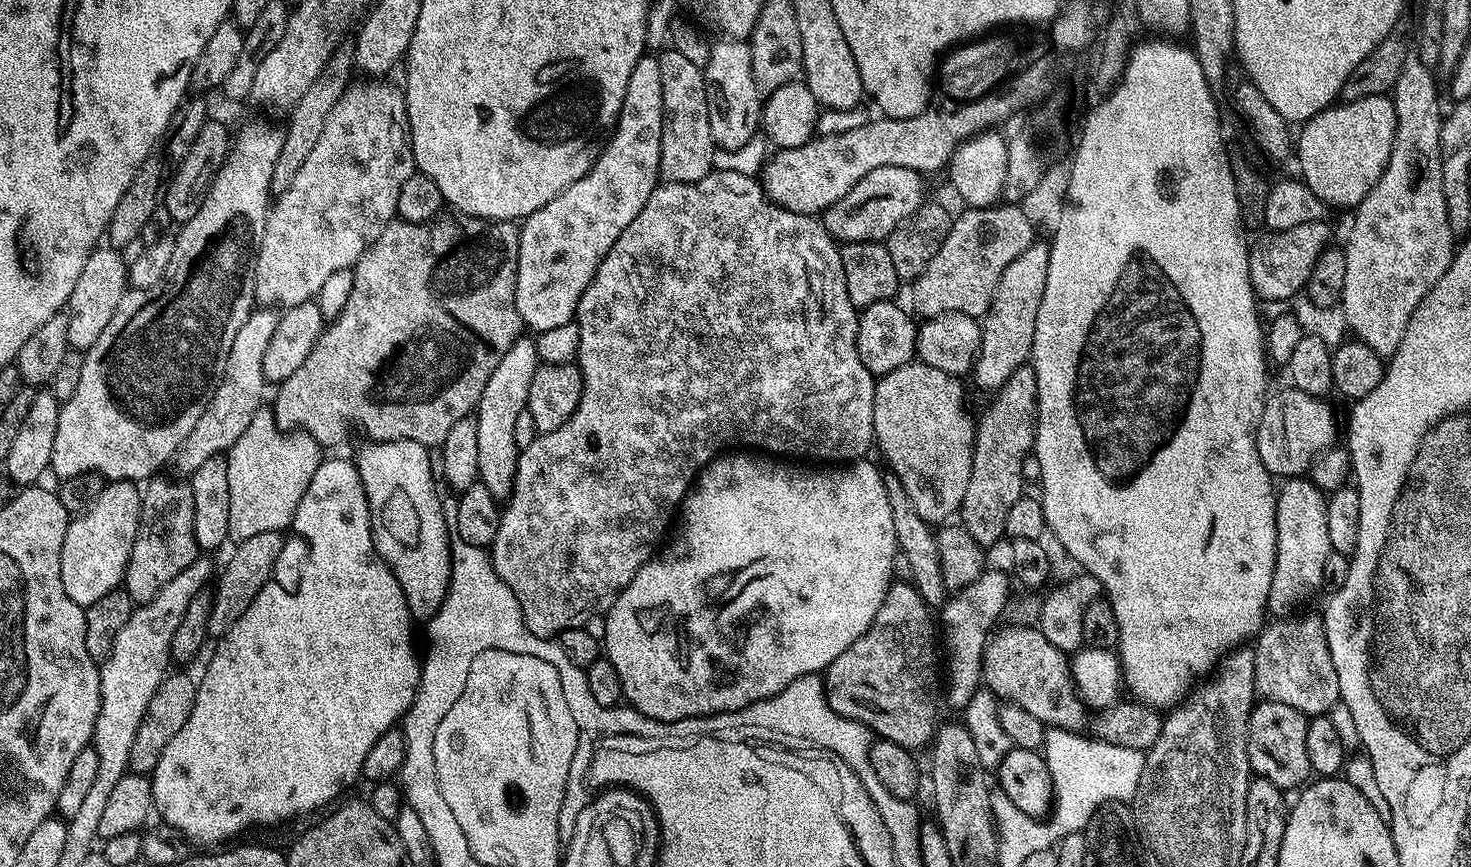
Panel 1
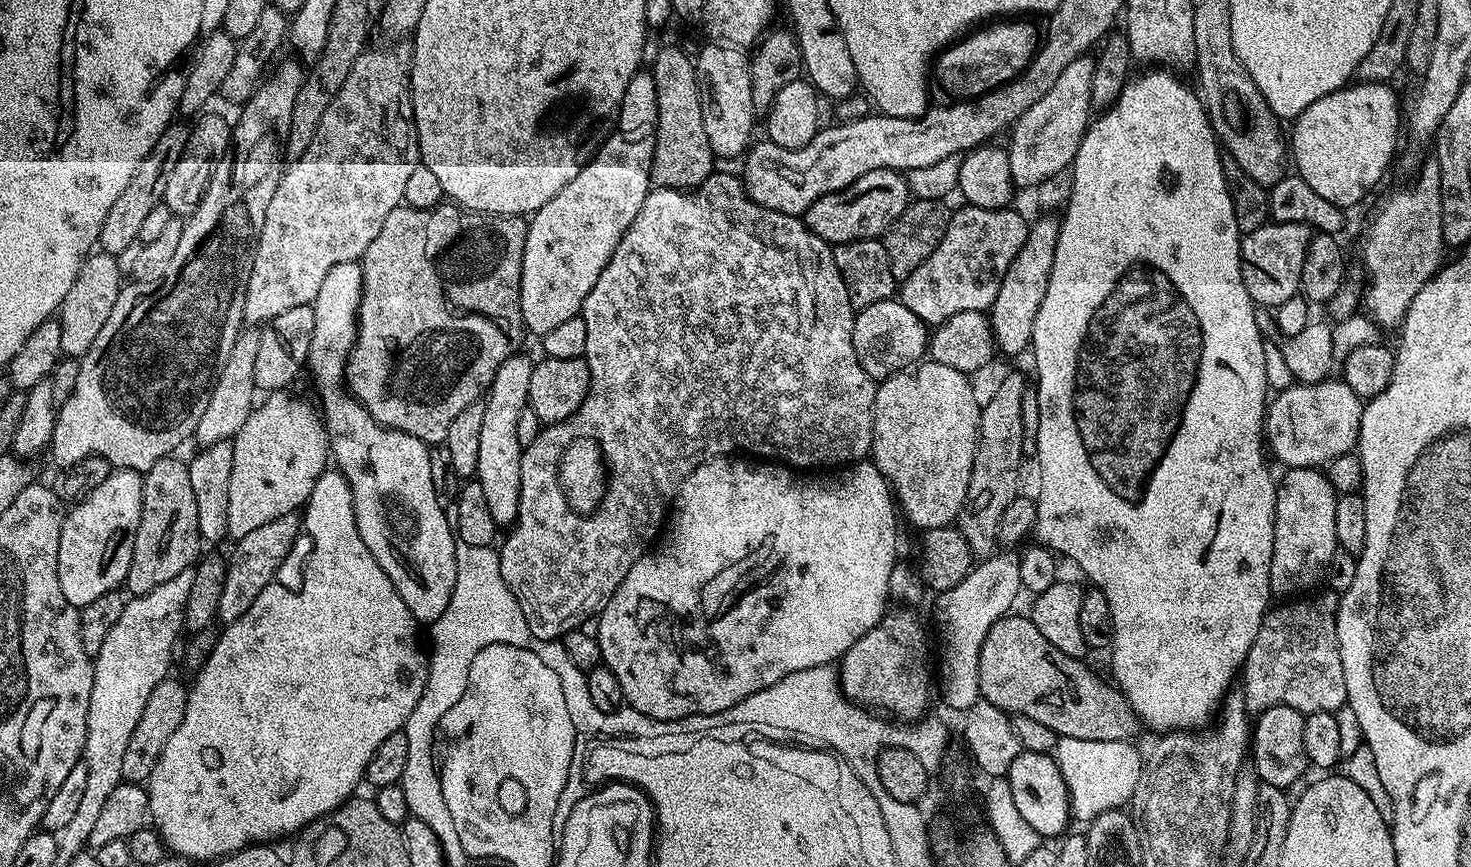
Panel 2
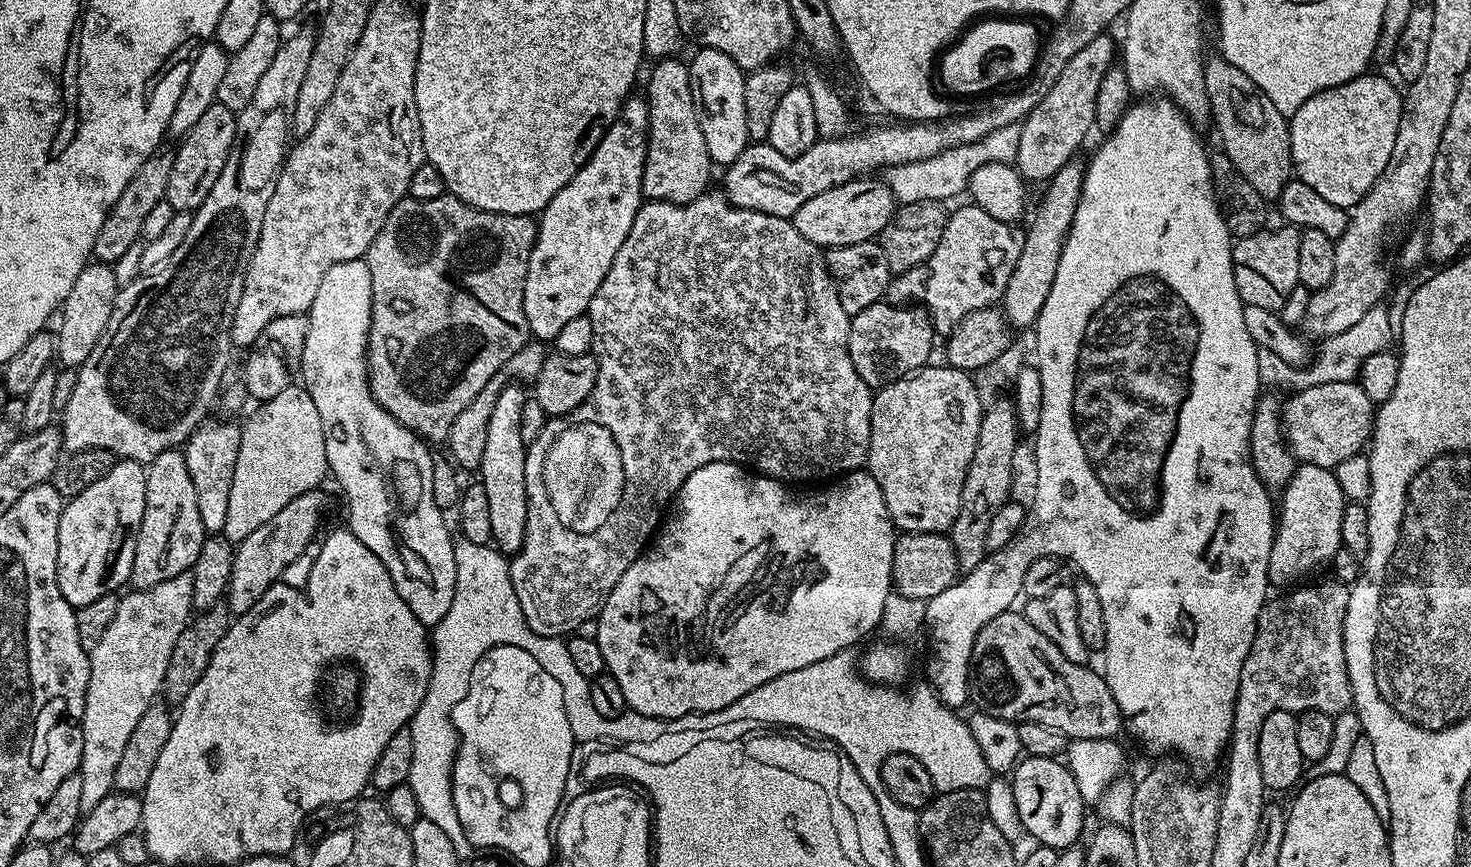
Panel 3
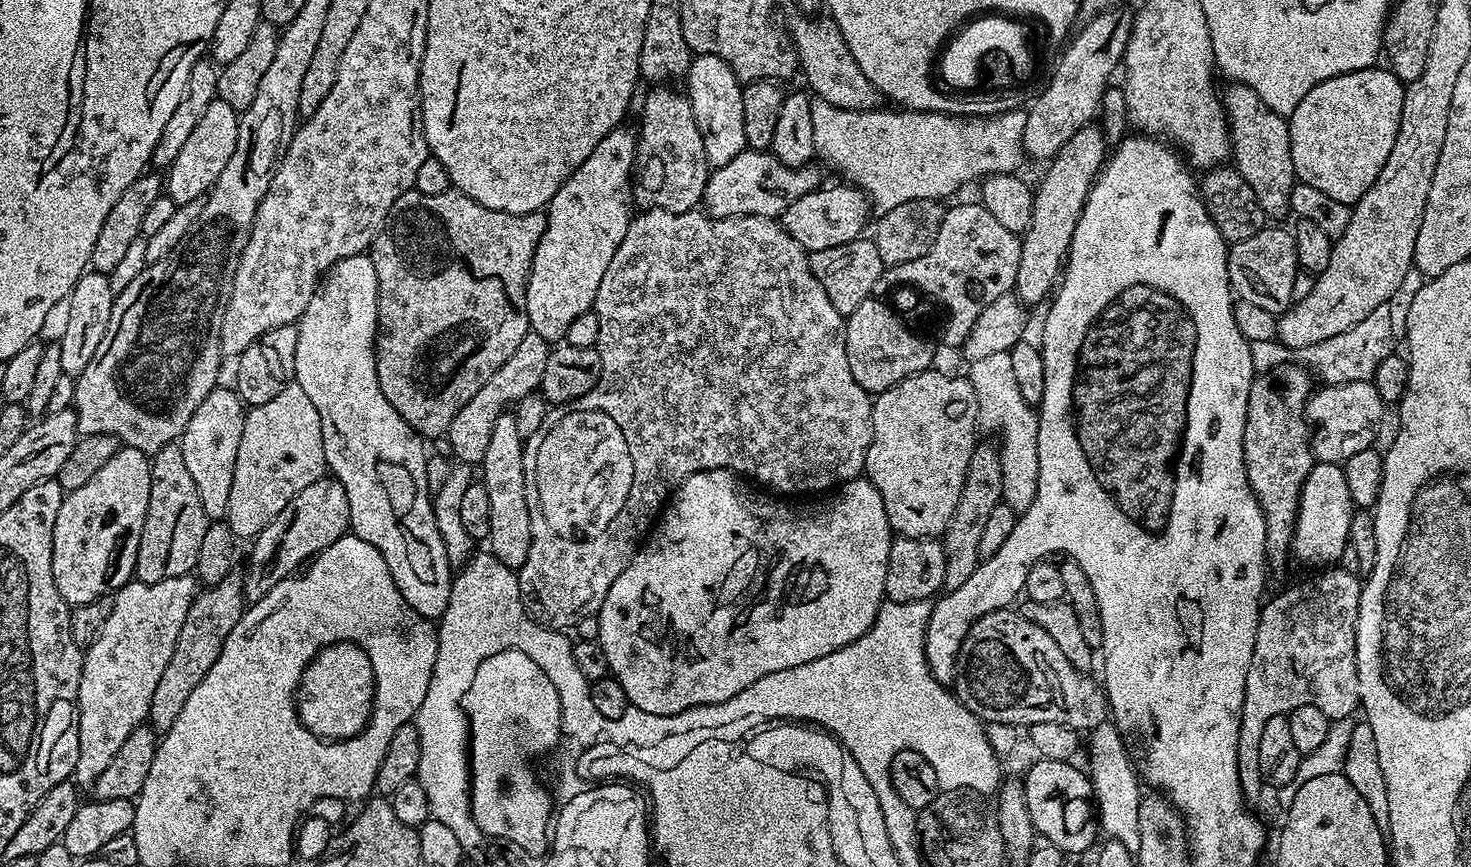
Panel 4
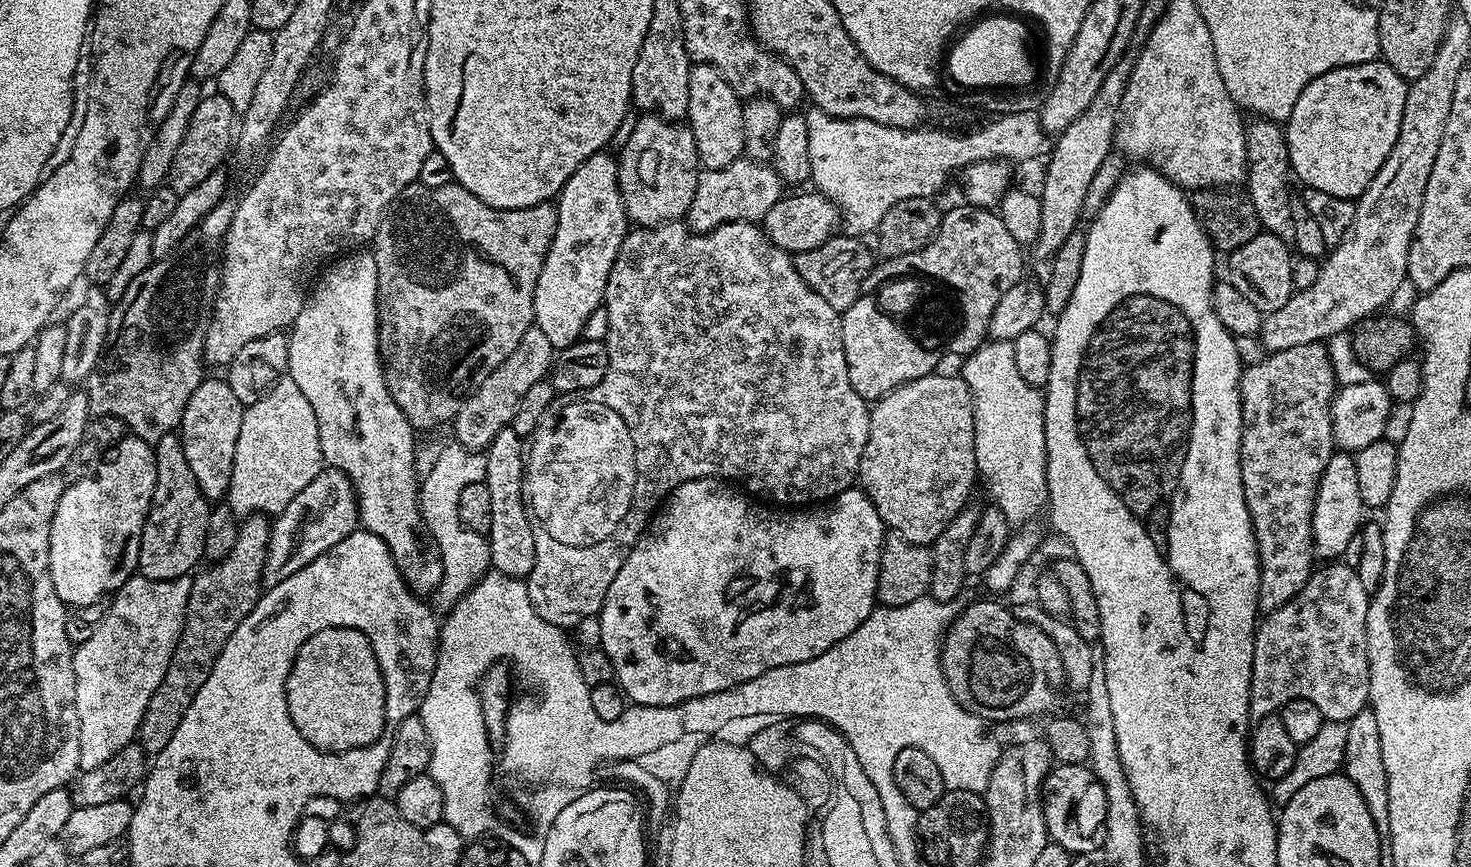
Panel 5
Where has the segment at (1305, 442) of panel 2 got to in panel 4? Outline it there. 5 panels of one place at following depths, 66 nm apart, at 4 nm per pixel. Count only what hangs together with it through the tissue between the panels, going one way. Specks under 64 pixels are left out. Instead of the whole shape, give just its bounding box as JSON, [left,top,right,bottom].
[1307,382,1384,465]

